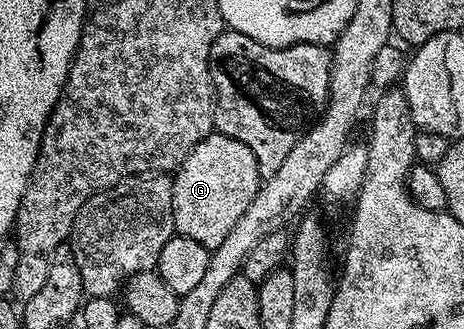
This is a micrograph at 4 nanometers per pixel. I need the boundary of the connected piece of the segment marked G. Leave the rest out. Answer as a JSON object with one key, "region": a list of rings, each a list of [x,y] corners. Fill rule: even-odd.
{"region":[[[212,131],[189,151],[189,155],[174,170],[173,219],[175,231],[180,237],[194,239],[201,247],[215,250],[221,247],[229,231],[237,227],[237,219],[245,215],[249,203],[257,195],[261,178],[257,155],[237,139]]]}

